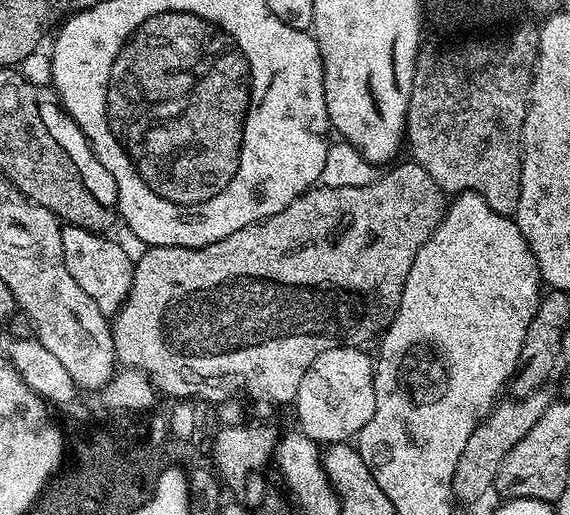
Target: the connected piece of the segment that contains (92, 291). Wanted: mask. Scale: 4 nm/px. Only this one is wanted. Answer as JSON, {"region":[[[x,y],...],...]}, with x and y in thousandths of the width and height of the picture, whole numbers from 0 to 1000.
{"region":[[[126,437],[109,439],[111,460],[111,507],[118,515],[118,530],[132,538],[139,561],[167,584],[174,608],[186,616],[204,612],[205,604],[223,584],[223,569],[233,551],[235,497],[226,497],[209,474],[184,452],[154,449],[144,441]]]}

